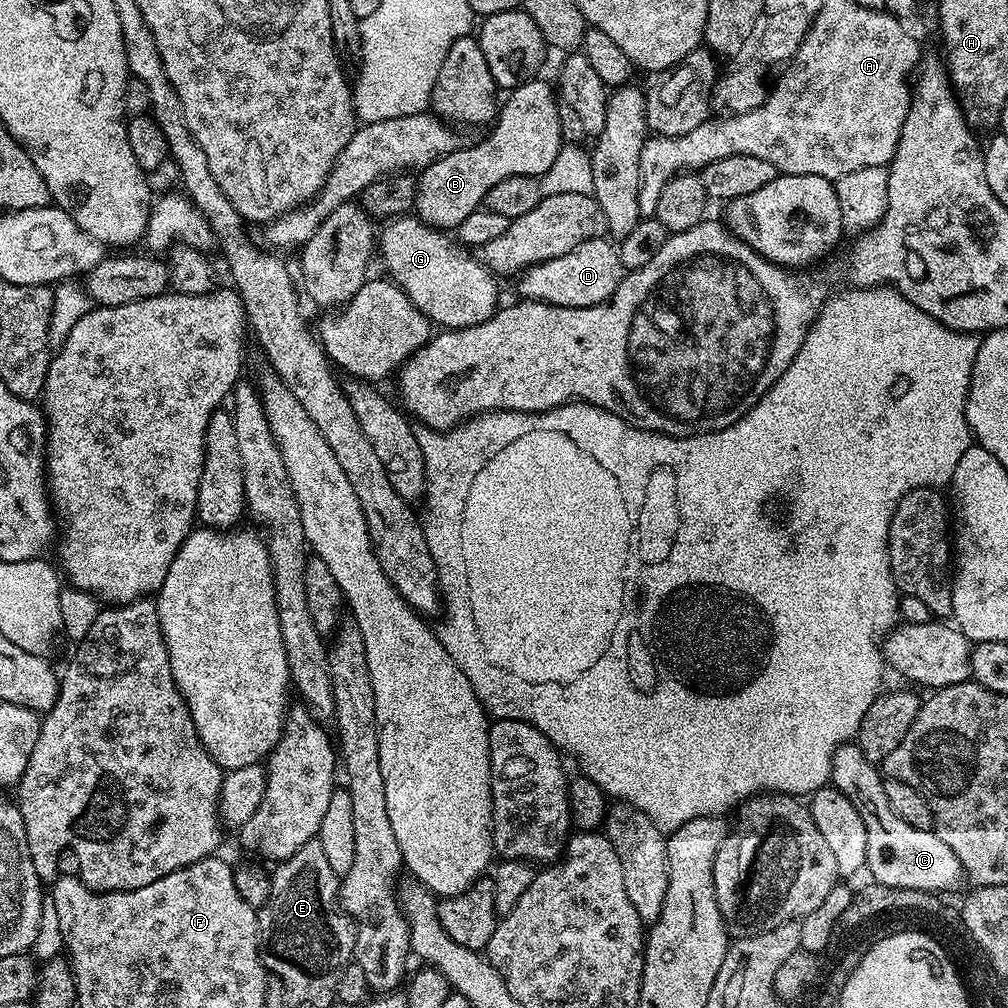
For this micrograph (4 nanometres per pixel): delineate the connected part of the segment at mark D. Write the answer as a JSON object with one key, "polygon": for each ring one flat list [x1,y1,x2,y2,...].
{"polygon":[[601,238,582,242,582,246,570,250,570,254,562,254,558,258,524,269,515,281,515,295,525,300,537,300,543,304,567,308,589,308,595,304,608,303,618,290,626,270,620,261,617,245,607,244,606,241,607,239]]}

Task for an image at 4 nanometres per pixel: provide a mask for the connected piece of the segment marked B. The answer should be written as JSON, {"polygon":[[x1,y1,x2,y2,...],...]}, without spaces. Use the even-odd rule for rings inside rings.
{"polygon":[[540,79,527,80,525,84,520,84,507,93,508,101,505,104,503,101,499,105,498,115,490,128,492,133,485,140,470,148,461,146,419,173,416,181,414,212,423,224,429,224,430,227,437,230,454,230,469,214,483,205,486,194,490,194,491,188,498,186,502,178,511,176,539,178,548,173,550,166,554,166,554,158,558,158,562,147,562,139,560,140,561,105,558,103,558,96,553,85,551,88,546,81]]}

